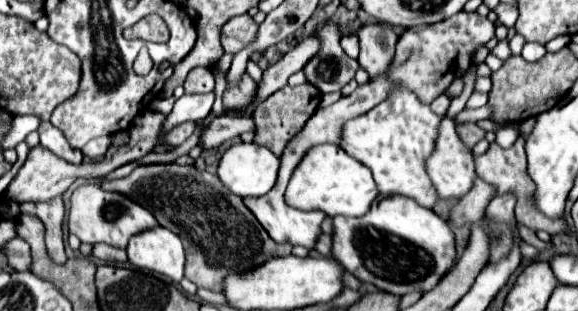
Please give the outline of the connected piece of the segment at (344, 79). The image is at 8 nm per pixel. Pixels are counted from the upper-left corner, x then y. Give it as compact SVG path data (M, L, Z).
M328 22L314 34L322 38L322 48L304 68L308 82L314 84L324 94L340 92L340 90L342 90L342 96L352 94L358 86L352 80L358 70L358 60L346 56L344 50L340 48L342 32L332 22Z

